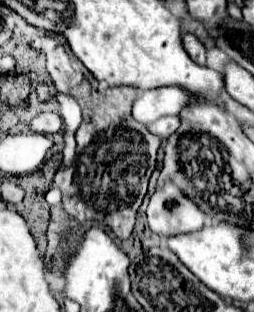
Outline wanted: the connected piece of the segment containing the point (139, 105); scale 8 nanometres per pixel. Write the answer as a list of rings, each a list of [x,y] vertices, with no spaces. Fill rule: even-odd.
[[[159,87],[143,91],[133,103],[133,119],[139,123],[153,123],[165,115],[179,115],[183,107],[189,105],[189,93],[179,87]]]

